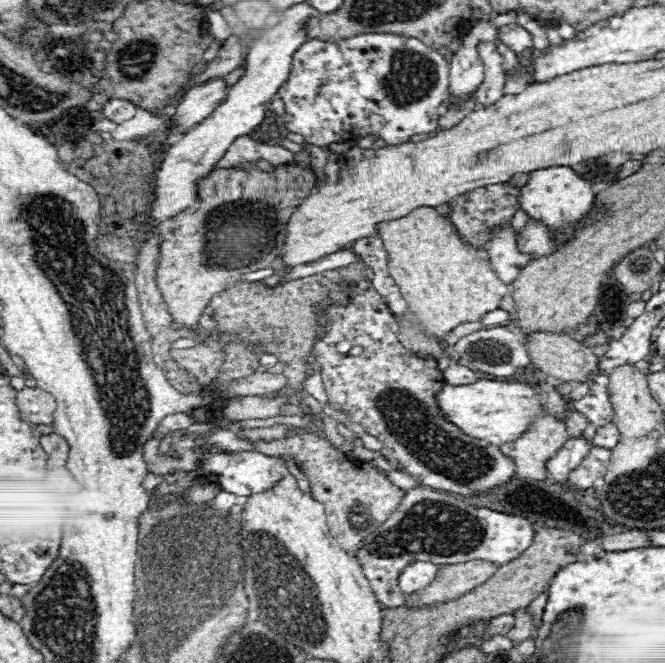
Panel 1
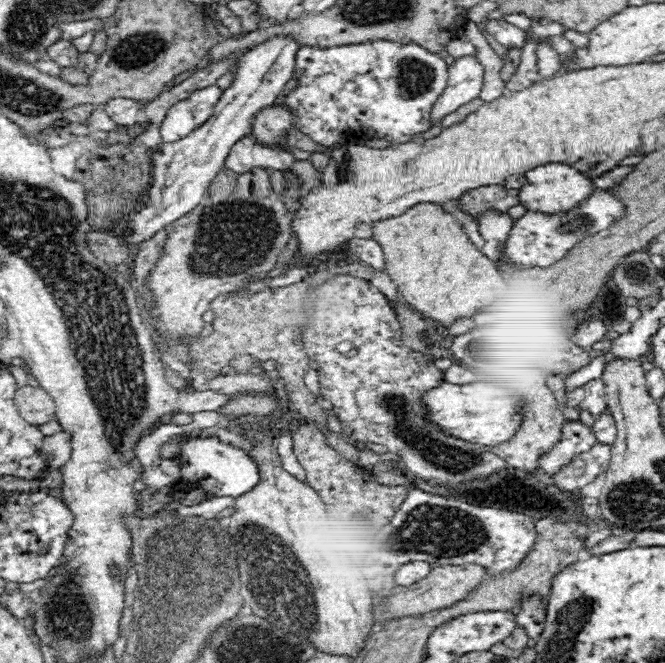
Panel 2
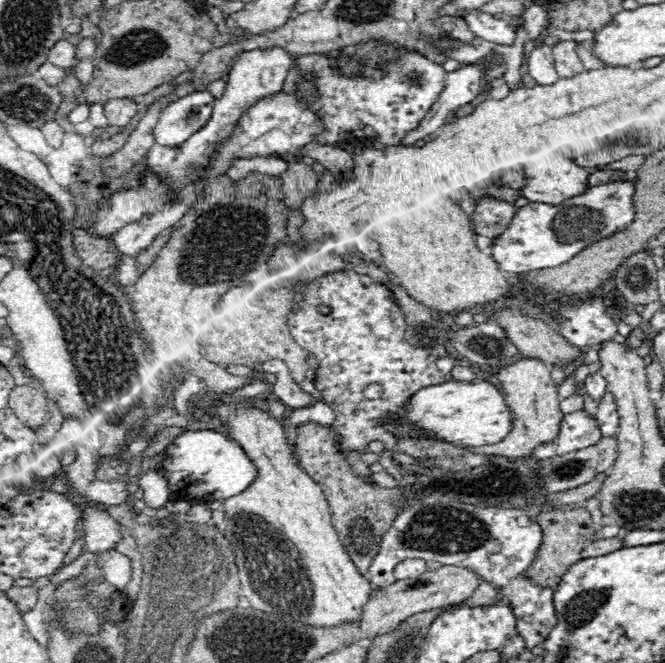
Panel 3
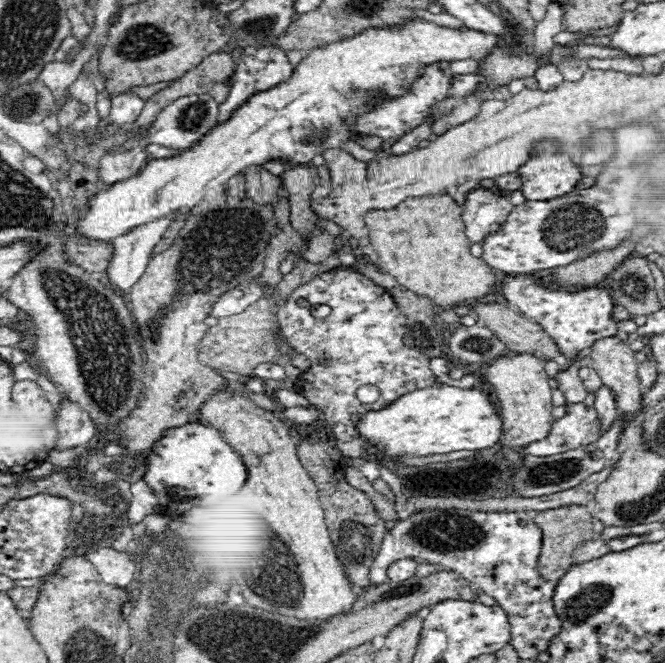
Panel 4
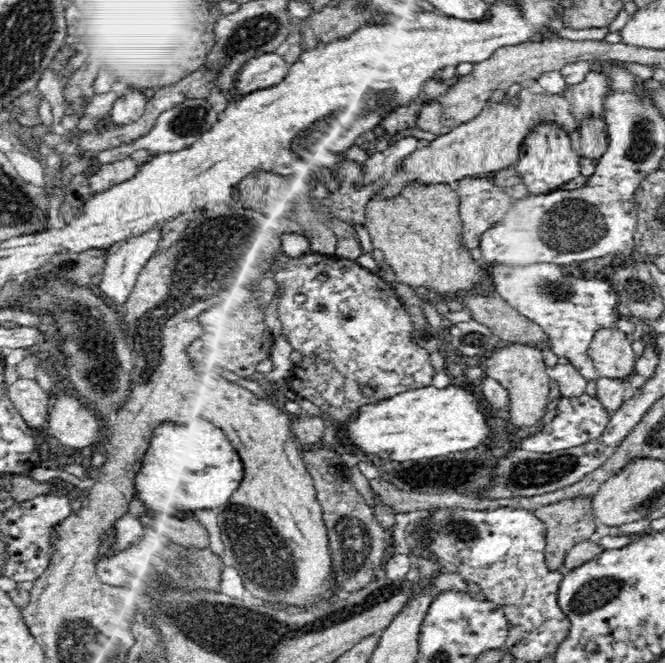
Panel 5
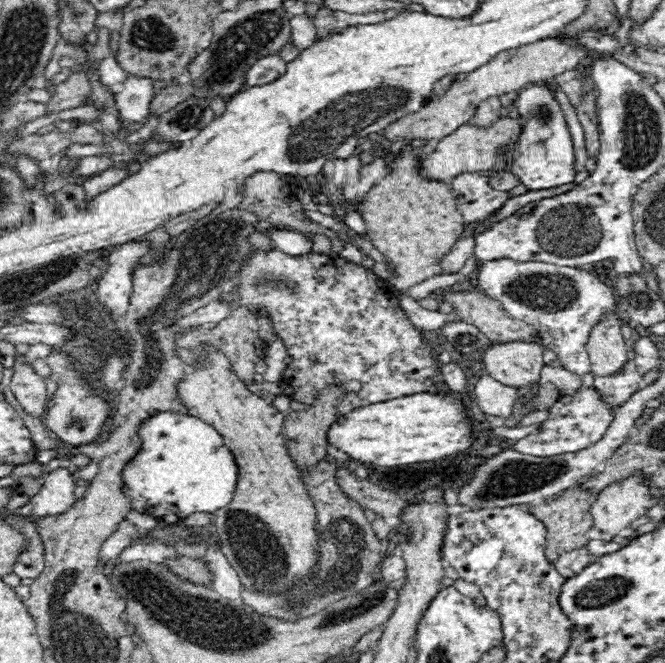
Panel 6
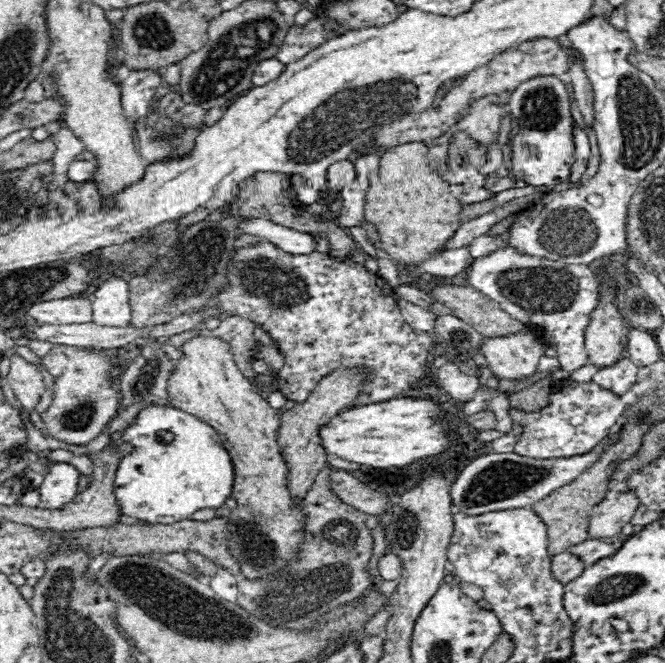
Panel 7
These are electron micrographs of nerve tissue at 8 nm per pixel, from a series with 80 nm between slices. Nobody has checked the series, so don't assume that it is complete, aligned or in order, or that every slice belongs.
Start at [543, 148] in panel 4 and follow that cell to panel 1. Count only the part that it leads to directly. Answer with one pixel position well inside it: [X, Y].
[557, 197]

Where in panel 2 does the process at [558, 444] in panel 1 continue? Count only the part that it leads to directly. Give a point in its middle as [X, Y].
[543, 428]

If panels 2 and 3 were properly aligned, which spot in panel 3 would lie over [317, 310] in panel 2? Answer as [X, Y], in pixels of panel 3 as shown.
[320, 308]

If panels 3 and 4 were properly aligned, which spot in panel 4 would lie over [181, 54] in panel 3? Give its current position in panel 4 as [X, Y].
[184, 52]

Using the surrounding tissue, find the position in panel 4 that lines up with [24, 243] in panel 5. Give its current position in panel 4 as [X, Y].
[25, 240]

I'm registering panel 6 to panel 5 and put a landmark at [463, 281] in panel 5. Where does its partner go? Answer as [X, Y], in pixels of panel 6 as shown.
[462, 284]

